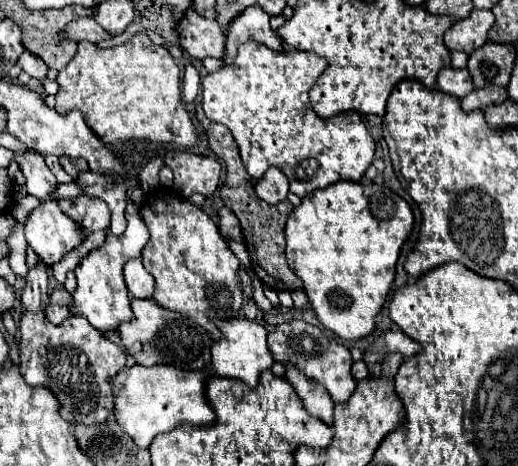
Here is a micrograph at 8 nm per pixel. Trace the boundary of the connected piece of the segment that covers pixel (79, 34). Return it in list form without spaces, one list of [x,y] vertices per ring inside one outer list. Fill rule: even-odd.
[[[85,16],[85,18],[77,18],[75,22],[69,22],[61,34],[63,38],[67,40],[75,40],[75,42],[81,42],[81,40],[89,40],[89,42],[99,42],[99,40],[105,40],[105,38],[111,38],[91,16]]]

